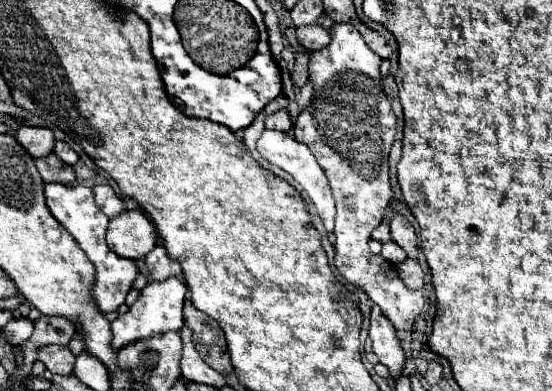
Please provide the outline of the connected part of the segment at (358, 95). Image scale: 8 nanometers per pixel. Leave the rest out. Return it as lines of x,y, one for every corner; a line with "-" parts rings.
334,24
330,28
330,44
324,46
322,50
310,52
310,82
314,86
314,98
310,102
310,106
298,114
296,122
294,122
294,138
302,144
306,144
312,154
316,156
320,168
324,170
330,186
332,186
332,194
338,206
338,214
336,214
336,226
334,226
334,234
336,234
336,268
338,272
352,282
354,286
362,288
368,298
372,302
376,302
382,308
382,314
394,324
400,344
406,352
406,356
410,356
410,342
412,342
412,326
418,318
418,314
422,312
426,298
422,290
408,290
402,280
398,278
394,266
390,262
386,262
382,256
374,256
368,248
368,240
372,230
384,220
386,208
392,200
392,188
390,188
390,180
388,180
388,154
390,148
394,144
394,134
396,134
396,116
390,108
388,98
382,92
382,76
380,76
380,62
382,58
378,54
374,54
366,42
362,40
362,36
348,24

